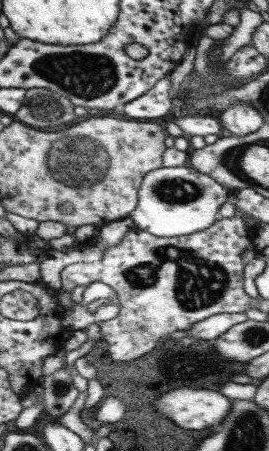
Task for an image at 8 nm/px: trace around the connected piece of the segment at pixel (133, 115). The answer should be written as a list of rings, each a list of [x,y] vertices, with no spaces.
[[[170,74],[158,80],[152,89],[119,109],[124,113],[124,117],[130,120],[148,121],[150,119],[160,119],[172,111],[172,100],[170,99],[170,87],[172,81]]]

